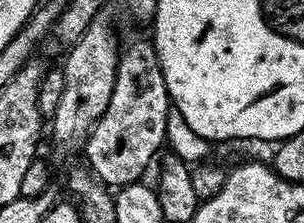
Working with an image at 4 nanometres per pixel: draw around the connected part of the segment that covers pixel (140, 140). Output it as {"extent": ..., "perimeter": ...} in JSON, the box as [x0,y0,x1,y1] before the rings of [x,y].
{"extent":[82,39,170,189],"perimeter":[[[136,39],[123,48],[110,105],[106,105],[106,113],[102,113],[82,148],[91,174],[109,189],[141,182],[152,158],[154,163],[161,154],[160,146],[168,135],[168,111],[170,115],[168,90],[156,48],[149,40],[147,43]]]}

